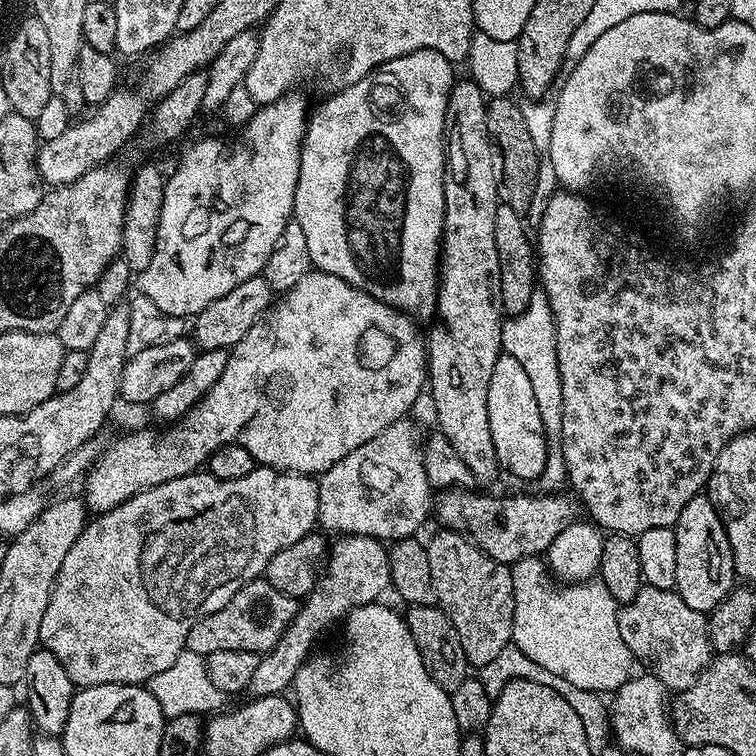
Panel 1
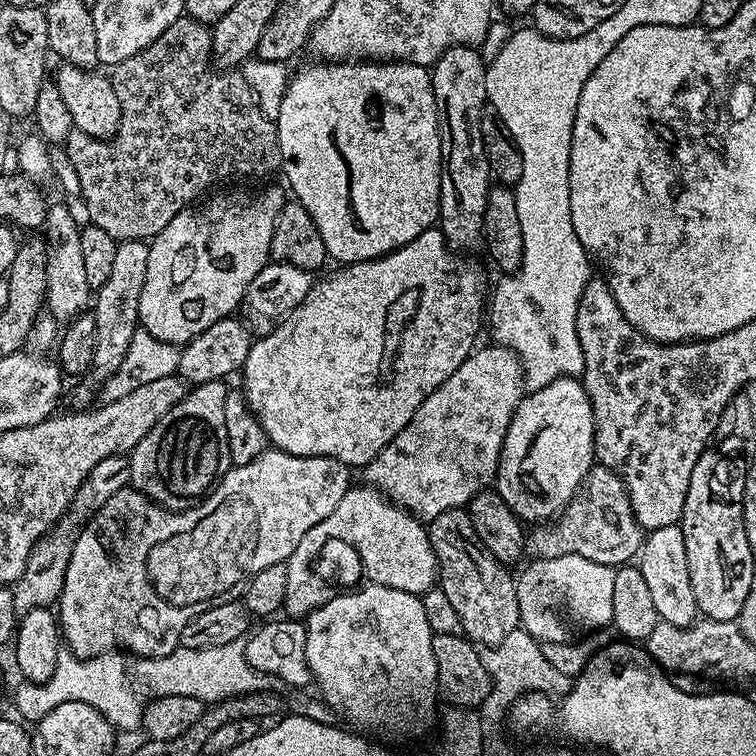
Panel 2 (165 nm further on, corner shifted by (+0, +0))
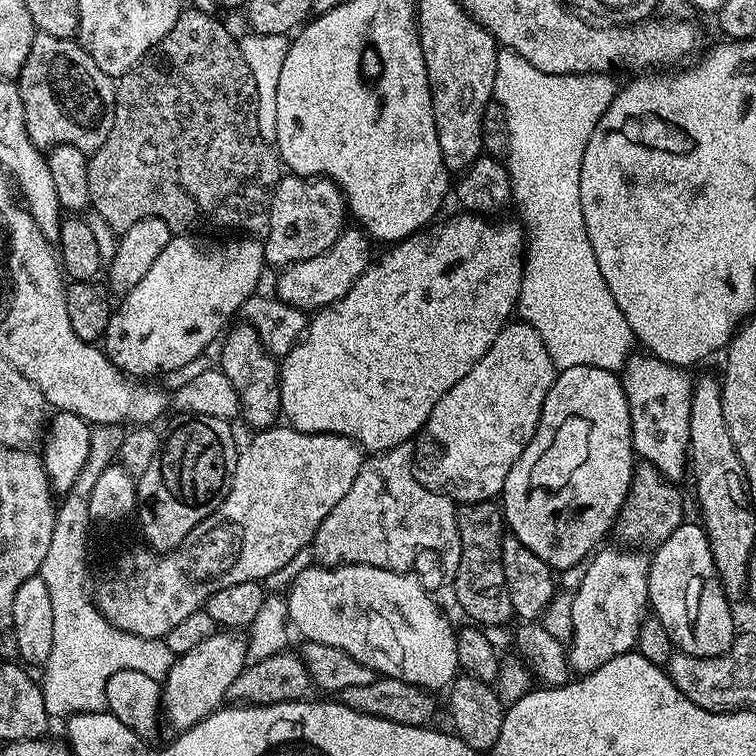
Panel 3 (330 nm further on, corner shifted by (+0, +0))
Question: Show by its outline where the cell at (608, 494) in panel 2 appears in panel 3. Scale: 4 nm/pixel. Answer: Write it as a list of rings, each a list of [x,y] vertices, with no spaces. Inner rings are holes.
[[[637,459],[632,466],[632,481],[628,497],[616,516],[614,536],[621,540],[624,546],[655,546],[666,542],[680,524],[685,523],[684,500],[675,483],[667,480],[648,460]]]

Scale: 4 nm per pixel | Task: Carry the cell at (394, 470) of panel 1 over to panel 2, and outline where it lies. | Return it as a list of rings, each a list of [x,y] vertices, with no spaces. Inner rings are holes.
[[[477,347],[471,356],[418,406],[414,418],[381,450],[369,464],[364,465],[363,483],[393,500],[400,508],[412,513],[421,522],[430,522],[446,510],[464,508],[479,492],[495,481],[504,449],[506,430],[510,426],[516,407],[526,395],[524,368],[511,348]]]

